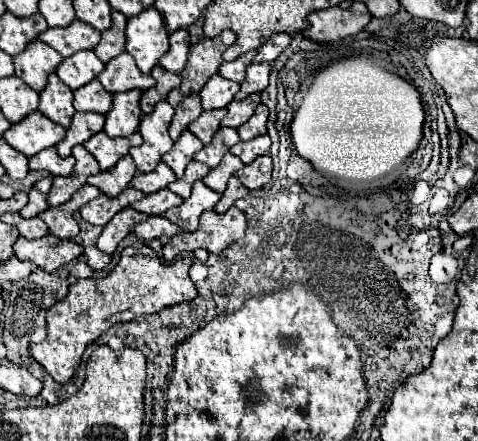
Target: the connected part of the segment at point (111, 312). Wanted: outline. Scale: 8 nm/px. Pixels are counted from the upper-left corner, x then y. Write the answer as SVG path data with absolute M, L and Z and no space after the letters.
M126 247L122 251L120 263L114 271L102 279L78 279L70 285L64 301L54 303L46 313L48 335L42 343L30 343L30 355L54 377L54 381L66 385L76 367L80 365L82 353L88 343L96 341L106 329L116 323L132 321L140 315L158 313L164 307L192 301L198 293L188 275L192 259L178 259L176 263L164 265L158 255L148 247Z

